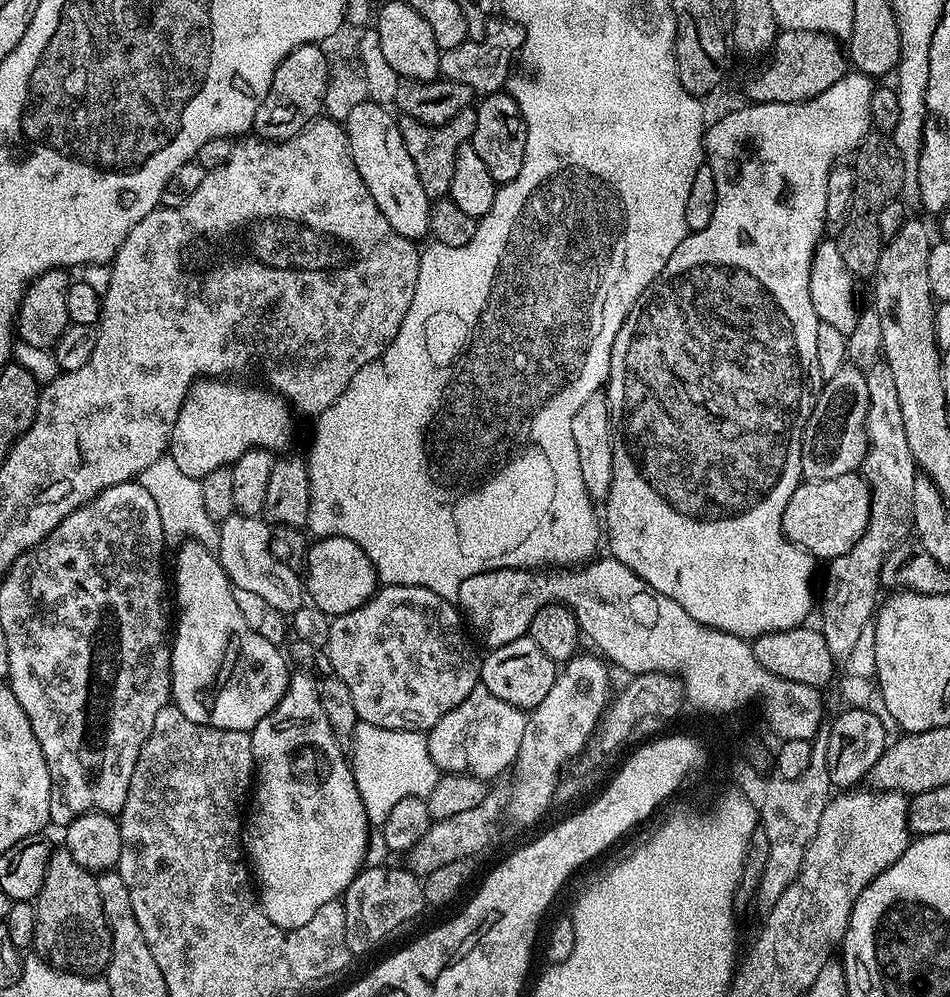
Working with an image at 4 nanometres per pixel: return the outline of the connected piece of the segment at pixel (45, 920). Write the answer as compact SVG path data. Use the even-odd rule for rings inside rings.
M53 851L46 866L42 890L35 901L36 926L34 952L41 960L62 972L96 978L110 962L110 930L108 916L102 910L96 876L86 871L70 854Z

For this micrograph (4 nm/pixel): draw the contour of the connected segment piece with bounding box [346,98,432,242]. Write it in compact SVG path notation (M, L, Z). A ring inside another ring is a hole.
M369 98L355 106L346 121L348 149L366 190L370 190L370 198L374 198L374 206L382 210L382 218L386 218L398 234L420 242L423 236L429 235L432 204L426 190L422 190L422 182L418 182L418 170L414 170L410 154L406 154L406 142L402 142L397 117L388 112L385 105L376 104Z

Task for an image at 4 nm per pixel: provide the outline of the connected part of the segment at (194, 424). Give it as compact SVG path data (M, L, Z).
M201 378L197 380L196 383L192 385L191 390L188 392L188 396L184 400L184 405L182 406L182 410L180 411L180 413L178 414L178 418L174 422L174 430L172 431L172 439L170 441L170 455L174 463L177 464L178 470L182 470L182 474L186 474L190 478L194 478L195 480L200 480L206 474L210 474L210 470L218 470L219 468L227 468L230 465L232 465L232 463L234 463L234 461L236 461L238 458L242 458L242 454L246 454L251 448L266 448L268 449L269 452L276 454L276 453L279 453L281 450L284 450L284 449L279 450L279 448L284 448L288 444L288 423L291 422L292 416L293 416L293 413L290 411L290 405L288 401L285 400L284 397L278 395L276 392L271 391L267 387L264 387L264 386L259 386L260 388L243 388L243 386L240 384L232 384L232 383L236 383L236 382L229 382L227 379L224 379L224 378Z

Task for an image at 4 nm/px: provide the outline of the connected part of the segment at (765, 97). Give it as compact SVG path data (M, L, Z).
M785 28L777 31L776 43L767 60L768 65L748 84L747 99L757 104L802 104L805 100L813 100L822 90L830 90L850 68L841 41L814 30Z

